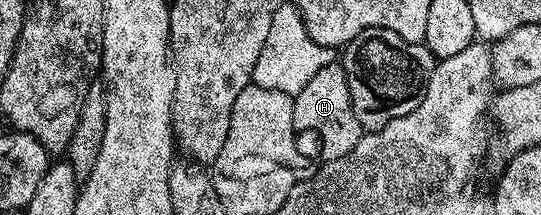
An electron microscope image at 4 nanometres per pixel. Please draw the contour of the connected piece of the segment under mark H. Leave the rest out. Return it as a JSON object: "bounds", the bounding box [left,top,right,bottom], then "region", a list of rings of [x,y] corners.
{"bounds":[293,63,364,162],"region":[[[341,63],[320,67],[320,71],[316,71],[312,79],[308,79],[304,91],[300,91],[293,99],[294,128],[318,136],[318,141],[322,144],[323,162],[347,157],[352,147],[356,147],[356,143],[363,137],[364,130],[356,119],[356,111],[352,107],[352,95],[348,91],[348,75],[344,75]]]}

